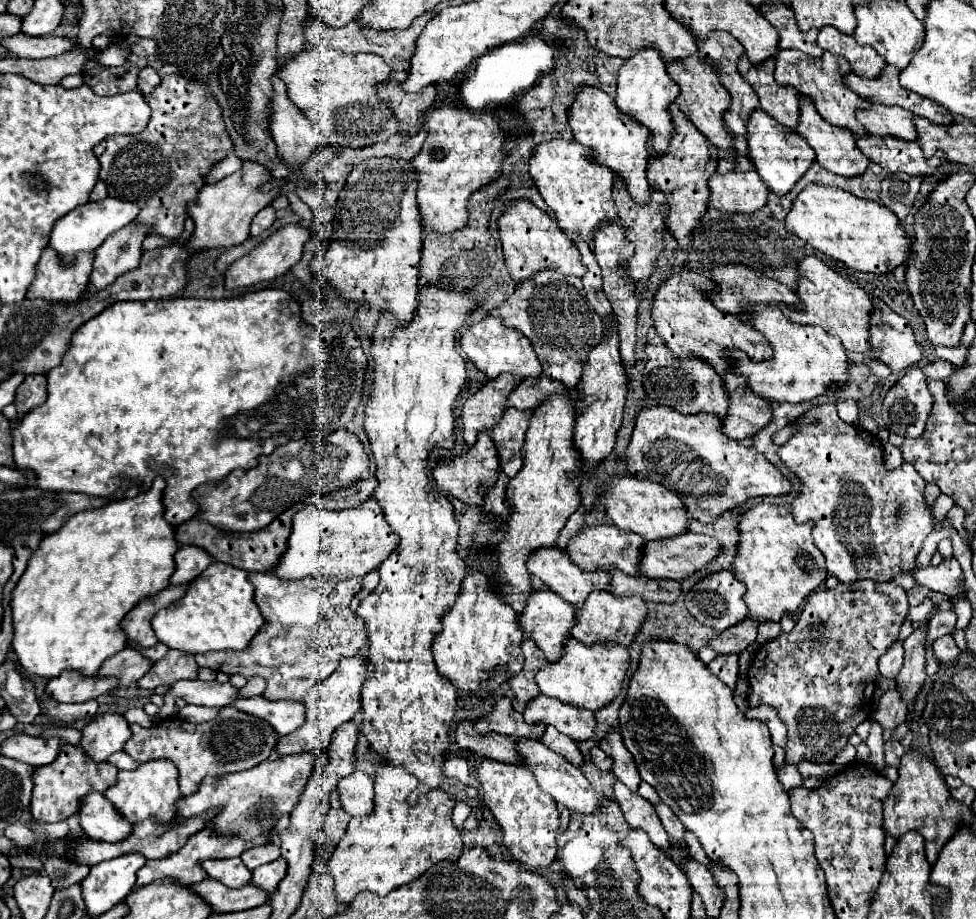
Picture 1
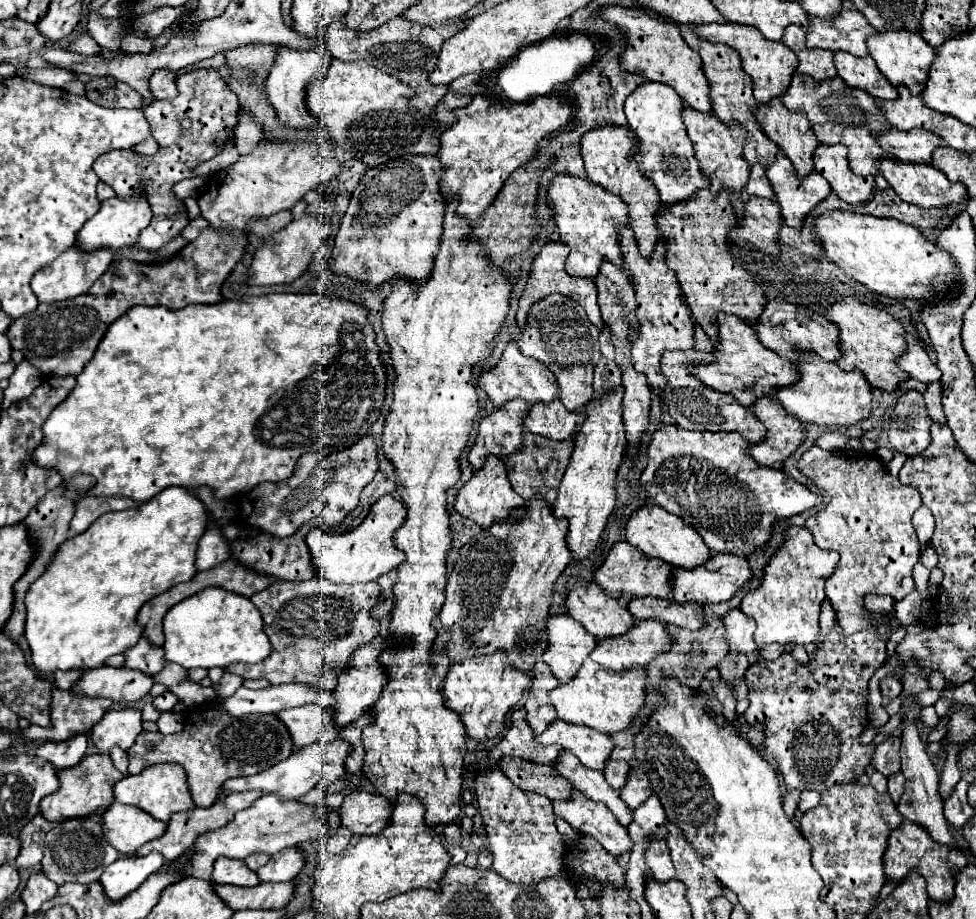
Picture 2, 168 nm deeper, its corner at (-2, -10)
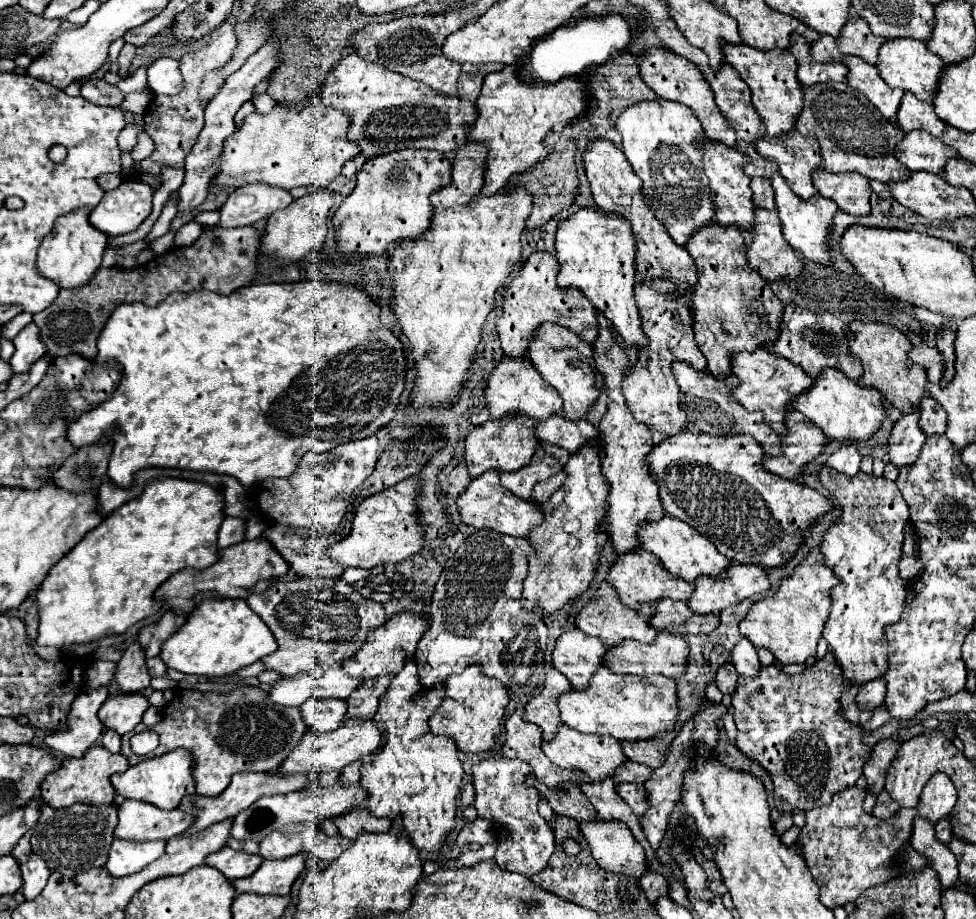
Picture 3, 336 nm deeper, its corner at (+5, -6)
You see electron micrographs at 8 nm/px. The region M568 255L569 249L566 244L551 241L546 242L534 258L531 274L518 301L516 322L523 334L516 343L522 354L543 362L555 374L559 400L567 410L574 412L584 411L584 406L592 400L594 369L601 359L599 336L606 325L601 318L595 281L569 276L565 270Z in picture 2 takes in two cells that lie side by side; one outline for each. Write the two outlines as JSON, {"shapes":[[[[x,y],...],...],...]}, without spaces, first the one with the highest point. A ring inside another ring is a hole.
{"shapes":[[[[558,241],[546,242],[542,246],[539,254],[534,258],[532,262],[531,274],[528,276],[526,287],[518,301],[519,310],[516,313],[516,322],[521,330],[526,328],[527,318],[530,314],[531,307],[536,302],[544,300],[551,294],[562,294],[563,296],[569,297],[577,301],[584,309],[589,323],[593,324],[598,328],[599,331],[603,331],[606,328],[605,323],[600,314],[600,306],[598,305],[598,292],[596,290],[595,281],[589,280],[588,278],[579,278],[569,276],[565,270],[566,260],[569,255],[569,249],[566,244]]],[[[554,293],[547,296],[544,300],[536,302],[531,307],[526,328],[516,343],[522,354],[543,362],[555,374],[559,400],[567,410],[574,412],[584,411],[584,406],[592,400],[594,369],[599,359],[601,359],[599,336],[600,331],[595,325],[589,323],[584,309],[577,301],[562,294]]]]}

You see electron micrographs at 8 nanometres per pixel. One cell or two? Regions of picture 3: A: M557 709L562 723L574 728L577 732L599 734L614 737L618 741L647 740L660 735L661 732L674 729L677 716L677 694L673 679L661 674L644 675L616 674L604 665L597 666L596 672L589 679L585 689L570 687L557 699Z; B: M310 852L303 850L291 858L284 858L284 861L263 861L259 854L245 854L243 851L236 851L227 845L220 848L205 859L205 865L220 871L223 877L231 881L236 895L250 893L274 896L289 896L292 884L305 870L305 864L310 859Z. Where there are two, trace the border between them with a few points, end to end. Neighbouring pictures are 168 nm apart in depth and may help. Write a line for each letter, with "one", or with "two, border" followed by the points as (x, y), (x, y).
A: one
B: two, border (263, 861), (246, 877), (236, 878), (231, 881)

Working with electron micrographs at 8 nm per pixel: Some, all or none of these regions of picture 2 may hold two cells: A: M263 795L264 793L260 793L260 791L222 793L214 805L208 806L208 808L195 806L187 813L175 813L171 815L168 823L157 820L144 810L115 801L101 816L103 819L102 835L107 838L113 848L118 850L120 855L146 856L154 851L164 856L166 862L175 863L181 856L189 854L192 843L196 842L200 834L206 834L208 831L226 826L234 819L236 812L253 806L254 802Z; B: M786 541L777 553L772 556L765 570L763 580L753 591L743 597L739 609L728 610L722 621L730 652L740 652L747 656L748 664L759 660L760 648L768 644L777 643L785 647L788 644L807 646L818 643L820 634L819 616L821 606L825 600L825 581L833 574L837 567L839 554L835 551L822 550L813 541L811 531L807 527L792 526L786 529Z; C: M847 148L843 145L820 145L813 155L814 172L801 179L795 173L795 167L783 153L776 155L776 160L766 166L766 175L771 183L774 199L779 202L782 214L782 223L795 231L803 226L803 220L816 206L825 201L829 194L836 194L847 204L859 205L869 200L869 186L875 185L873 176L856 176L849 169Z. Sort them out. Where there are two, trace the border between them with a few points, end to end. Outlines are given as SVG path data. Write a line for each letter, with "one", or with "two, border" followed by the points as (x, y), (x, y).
A: two, border (168, 823), (161, 835), (144, 843), (134, 854)
B: two, border (739, 609), (755, 623), (752, 640), (759, 649)
C: two, border (814, 171), (829, 184), (832, 192)

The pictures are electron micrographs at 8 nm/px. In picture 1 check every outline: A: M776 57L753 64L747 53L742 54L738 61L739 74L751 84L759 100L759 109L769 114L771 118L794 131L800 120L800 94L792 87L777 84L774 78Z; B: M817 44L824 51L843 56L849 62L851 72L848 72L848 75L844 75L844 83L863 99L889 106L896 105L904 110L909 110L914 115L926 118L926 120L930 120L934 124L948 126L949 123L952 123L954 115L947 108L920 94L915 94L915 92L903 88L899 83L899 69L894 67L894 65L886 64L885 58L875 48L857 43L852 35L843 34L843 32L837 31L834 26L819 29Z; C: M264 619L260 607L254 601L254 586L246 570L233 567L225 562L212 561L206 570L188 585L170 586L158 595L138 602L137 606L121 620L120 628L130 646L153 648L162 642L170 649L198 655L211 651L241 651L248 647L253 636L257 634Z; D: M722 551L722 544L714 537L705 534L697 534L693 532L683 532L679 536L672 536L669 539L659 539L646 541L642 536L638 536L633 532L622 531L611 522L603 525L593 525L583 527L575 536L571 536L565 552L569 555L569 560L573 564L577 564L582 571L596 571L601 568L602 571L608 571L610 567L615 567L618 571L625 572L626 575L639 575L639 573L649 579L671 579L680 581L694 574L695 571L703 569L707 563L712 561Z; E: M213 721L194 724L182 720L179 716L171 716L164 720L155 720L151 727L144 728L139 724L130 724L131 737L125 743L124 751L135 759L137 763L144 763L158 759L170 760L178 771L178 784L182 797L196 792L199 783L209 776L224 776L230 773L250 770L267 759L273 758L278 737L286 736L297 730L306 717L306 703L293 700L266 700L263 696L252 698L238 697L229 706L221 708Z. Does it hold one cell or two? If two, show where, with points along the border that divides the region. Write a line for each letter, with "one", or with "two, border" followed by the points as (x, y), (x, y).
A: one
B: two, border (886, 65), (880, 70), (878, 75), (871, 78), (863, 77), (851, 71)
C: two, border (188, 585), (184, 594), (179, 599), (161, 609), (151, 619), (152, 630), (159, 641)
D: two, border (646, 541), (640, 549), (640, 556), (637, 561), (637, 567), (640, 572)
E: two, border (229, 705), (263, 719), (278, 736)

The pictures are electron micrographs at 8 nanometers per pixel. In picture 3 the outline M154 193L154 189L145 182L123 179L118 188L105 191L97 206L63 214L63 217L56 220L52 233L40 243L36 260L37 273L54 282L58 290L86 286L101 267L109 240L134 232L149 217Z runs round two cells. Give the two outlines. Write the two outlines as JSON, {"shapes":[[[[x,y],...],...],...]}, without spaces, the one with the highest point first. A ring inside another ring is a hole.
{"shapes":[[[[123,179],[118,188],[105,191],[102,200],[93,207],[90,224],[109,239],[134,232],[149,217],[154,193],[145,182]]],[[[93,207],[88,209],[77,209],[73,213],[63,214],[56,220],[52,227],[52,233],[43,238],[40,243],[36,269],[41,277],[54,282],[57,289],[79,289],[86,286],[92,280],[92,277],[101,267],[103,255],[109,237],[101,230],[95,230],[90,224],[89,214]]]]}

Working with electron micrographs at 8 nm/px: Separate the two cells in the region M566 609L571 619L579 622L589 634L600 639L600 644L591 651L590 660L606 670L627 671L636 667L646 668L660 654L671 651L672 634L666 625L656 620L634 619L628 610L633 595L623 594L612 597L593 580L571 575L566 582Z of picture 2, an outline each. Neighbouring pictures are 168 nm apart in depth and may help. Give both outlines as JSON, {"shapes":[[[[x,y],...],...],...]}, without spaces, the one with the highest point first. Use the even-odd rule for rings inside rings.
{"shapes":[[[[571,575],[566,582],[566,609],[571,619],[579,622],[589,634],[597,639],[616,638],[624,635],[634,626],[634,617],[628,610],[628,603],[634,599],[633,595],[623,594],[619,597],[612,597],[605,593],[605,589],[593,580],[586,581],[584,578]]],[[[636,619],[634,626],[626,634],[602,639],[595,650],[591,651],[589,658],[606,670],[627,671],[636,667],[646,668],[660,654],[671,651],[672,643],[672,634],[668,633],[666,625],[662,622]]]]}

